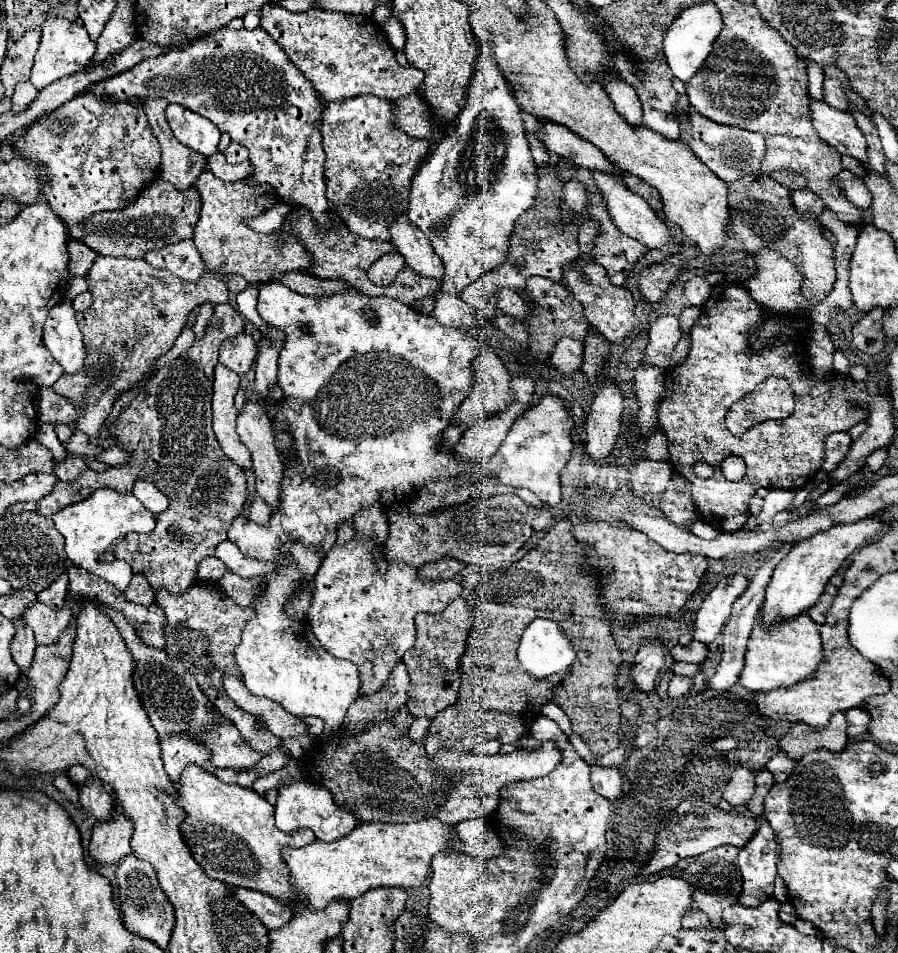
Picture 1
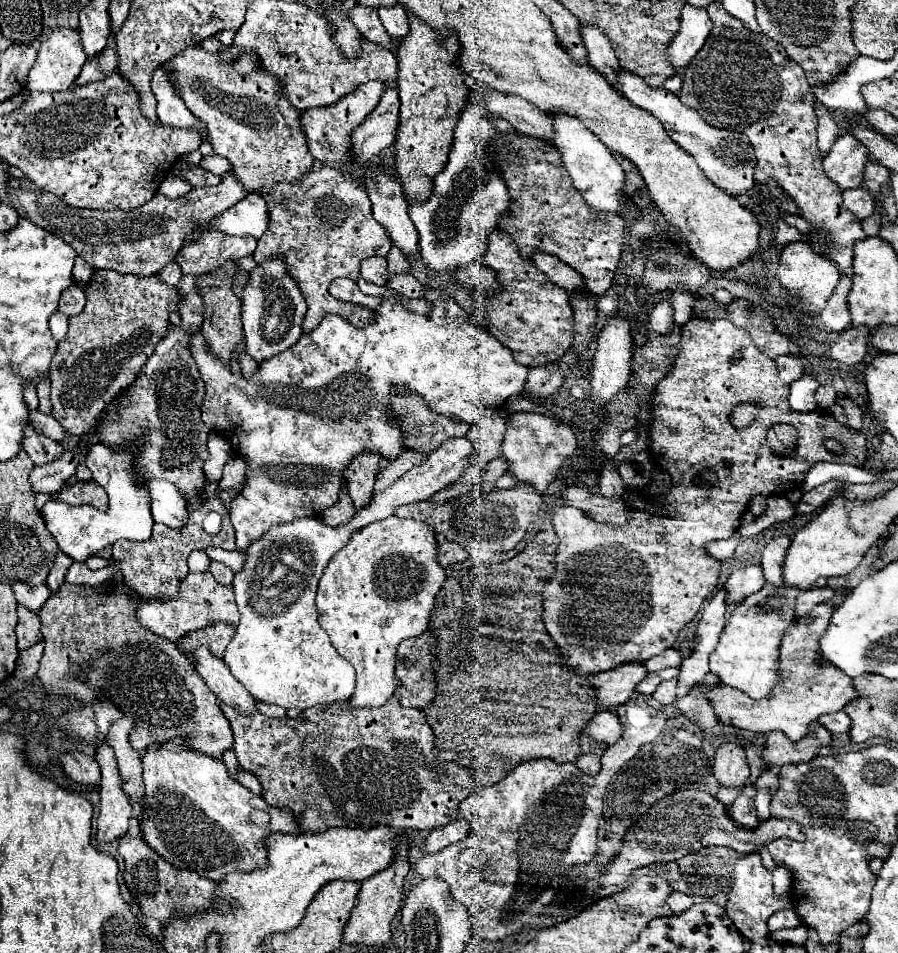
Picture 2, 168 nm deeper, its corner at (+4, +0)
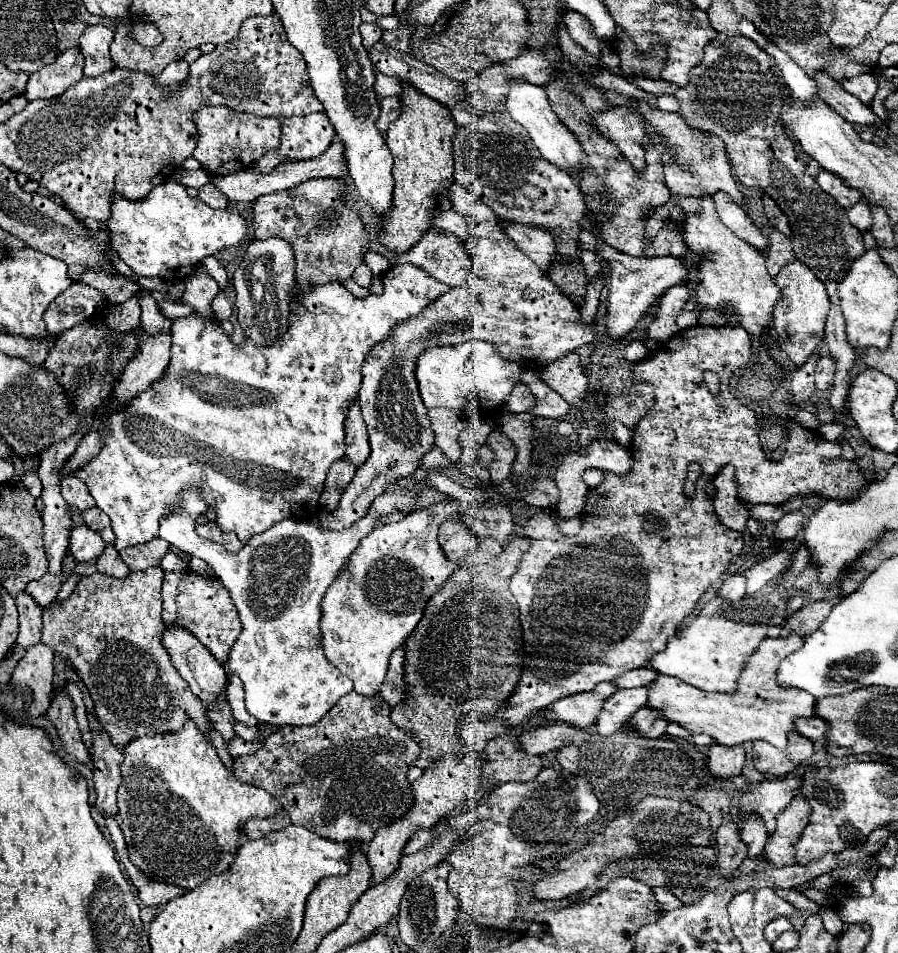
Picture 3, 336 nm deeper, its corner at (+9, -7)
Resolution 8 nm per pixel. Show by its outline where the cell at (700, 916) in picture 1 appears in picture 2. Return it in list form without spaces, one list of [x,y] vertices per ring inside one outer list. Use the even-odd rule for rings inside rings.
[[[672,892],[670,898],[668,898],[668,906],[672,908],[674,914],[680,914],[680,912],[688,910],[690,906],[694,906],[694,902],[692,902],[690,896],[686,896],[686,894],[682,894],[682,892]]]

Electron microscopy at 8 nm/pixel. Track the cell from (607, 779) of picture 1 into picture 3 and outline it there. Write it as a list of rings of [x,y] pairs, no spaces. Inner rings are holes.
[[[561,745],[557,749],[557,755],[555,759],[559,761],[559,765],[567,771],[575,771],[577,769],[577,763],[579,763],[579,749],[577,745]]]

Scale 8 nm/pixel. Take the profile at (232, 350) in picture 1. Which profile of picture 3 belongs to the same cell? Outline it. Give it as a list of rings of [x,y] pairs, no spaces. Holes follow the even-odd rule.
[[[195,271],[185,279],[185,295],[181,297],[181,301],[189,303],[197,313],[213,317],[211,301],[217,293],[219,293],[217,281],[207,273]]]

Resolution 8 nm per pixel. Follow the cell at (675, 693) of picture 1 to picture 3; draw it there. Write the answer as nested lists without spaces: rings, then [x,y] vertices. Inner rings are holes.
[[[641,707],[631,717],[631,729],[647,739],[659,739],[665,733],[665,727],[667,727],[667,723],[659,717],[659,713],[649,707]]]

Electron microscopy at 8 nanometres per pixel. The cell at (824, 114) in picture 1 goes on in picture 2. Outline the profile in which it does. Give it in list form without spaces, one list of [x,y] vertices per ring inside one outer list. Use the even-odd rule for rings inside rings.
[[[852,134],[838,136],[830,152],[824,156],[822,166],[828,178],[832,178],[840,190],[862,186],[864,164],[868,160],[868,150]]]

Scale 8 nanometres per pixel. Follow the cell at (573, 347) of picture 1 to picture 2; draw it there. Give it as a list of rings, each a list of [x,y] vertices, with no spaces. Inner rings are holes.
[[[548,362],[542,366],[530,368],[528,380],[526,380],[526,392],[538,398],[548,398],[554,394],[564,382],[564,374],[560,372],[560,366],[556,362]]]

